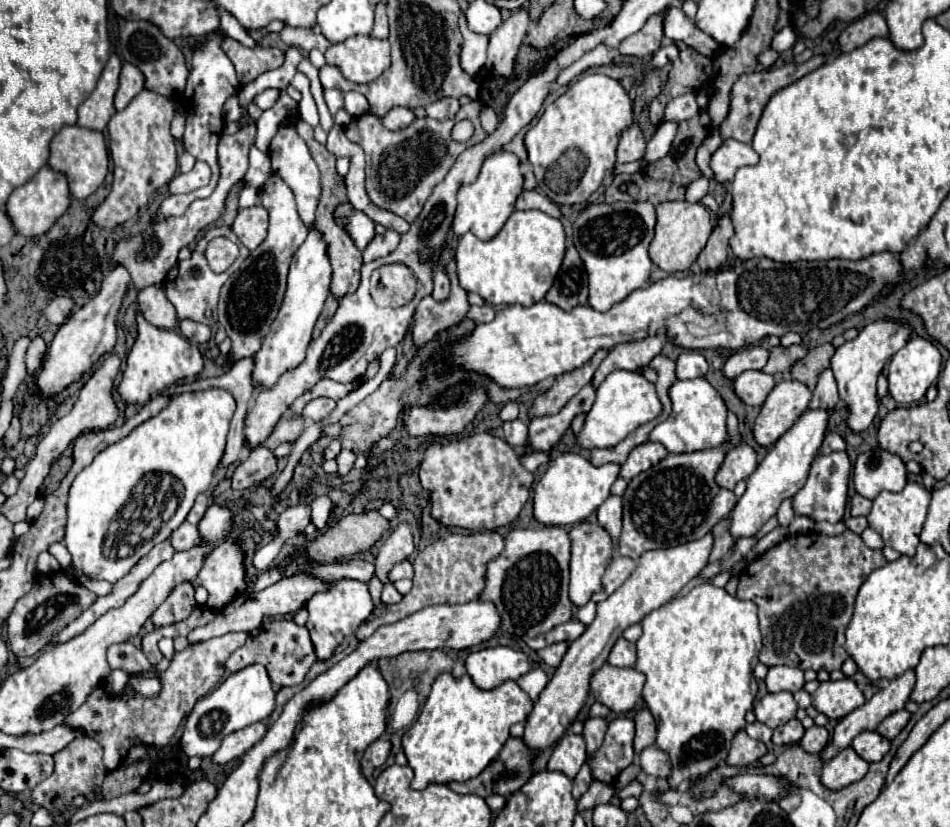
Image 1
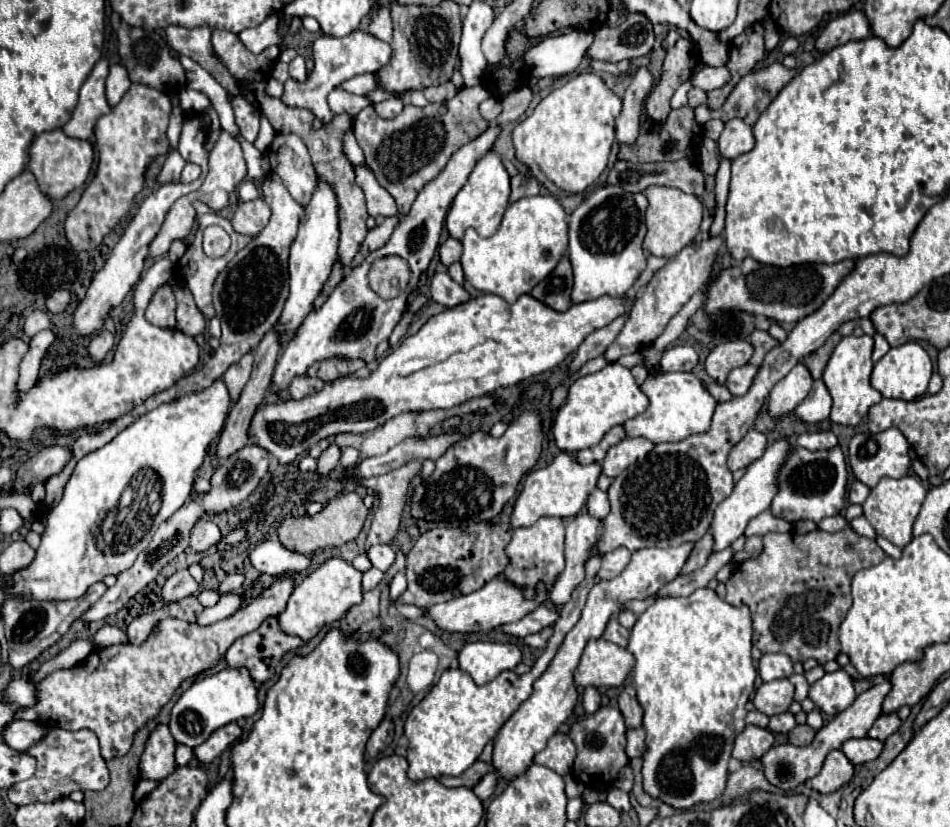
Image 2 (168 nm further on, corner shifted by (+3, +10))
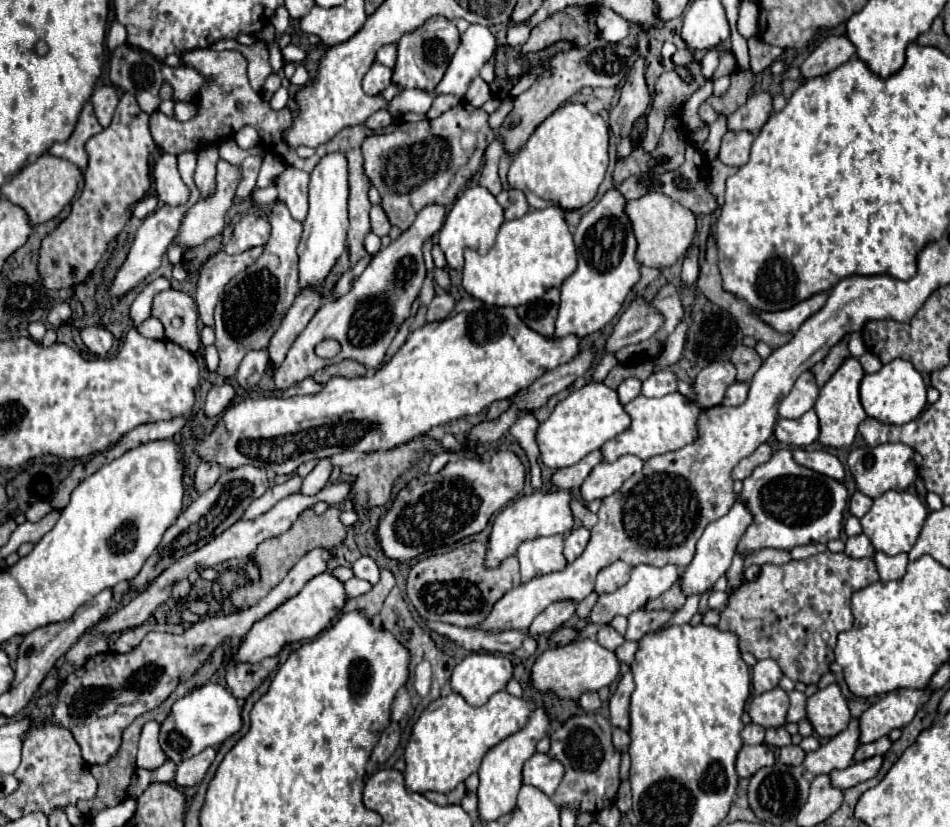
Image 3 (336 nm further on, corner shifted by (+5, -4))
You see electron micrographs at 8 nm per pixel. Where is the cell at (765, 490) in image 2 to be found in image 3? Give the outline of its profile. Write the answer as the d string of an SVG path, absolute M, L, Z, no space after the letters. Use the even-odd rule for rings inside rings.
M736 500L726 516L708 524L702 538L696 544L696 554L694 554L690 566L682 574L682 590L686 594L704 592L730 568L738 540L742 538L742 532L746 532L746 528L750 526L750 520L754 520L754 516L750 516L750 508L746 508L746 504L742 504L742 500Z

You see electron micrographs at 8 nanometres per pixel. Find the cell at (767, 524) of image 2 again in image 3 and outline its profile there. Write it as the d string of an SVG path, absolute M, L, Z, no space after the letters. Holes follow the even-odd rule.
M734 556L734 562L732 562L732 566L730 566L730 570L728 570L728 588L726 588L726 592L730 594L734 588L738 588L740 584L742 584L742 580L740 580L740 568L742 568L742 564L744 564L744 556Z

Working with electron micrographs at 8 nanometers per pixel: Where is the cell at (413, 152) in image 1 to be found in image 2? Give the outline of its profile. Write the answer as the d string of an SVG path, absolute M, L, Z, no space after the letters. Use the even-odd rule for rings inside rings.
M474 86L462 88L452 100L446 100L444 104L428 104L424 108L406 104L404 110L390 120L380 118L372 106L364 108L356 116L354 136L364 150L366 162L376 180L396 200L400 216L410 212L418 192L444 170L450 156L488 128L488 122L482 120L478 112L478 104L486 98L490 98L490 94L482 86Z

